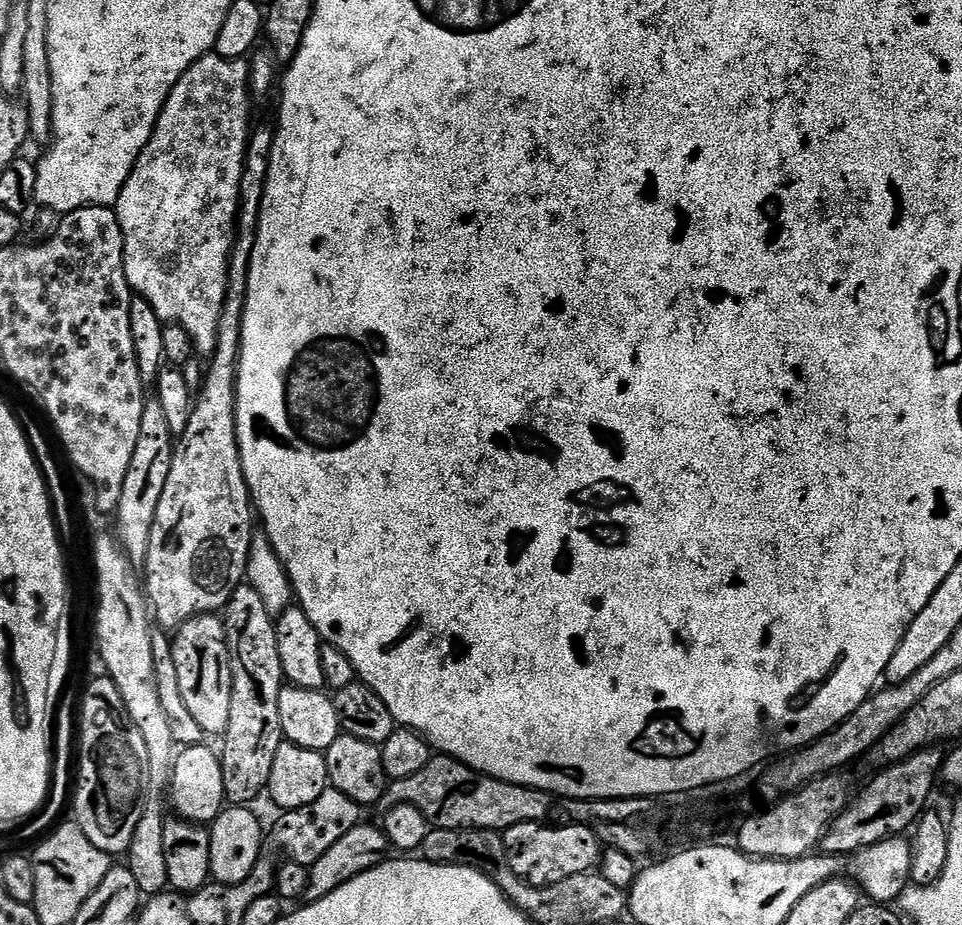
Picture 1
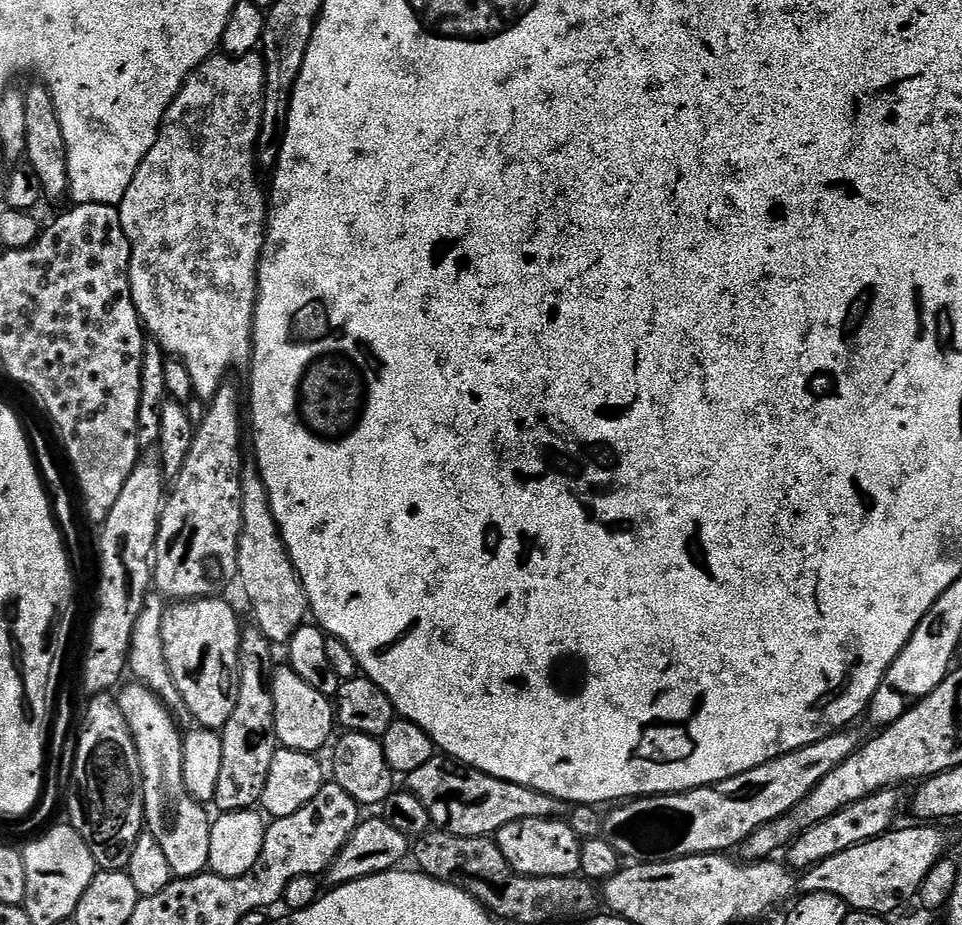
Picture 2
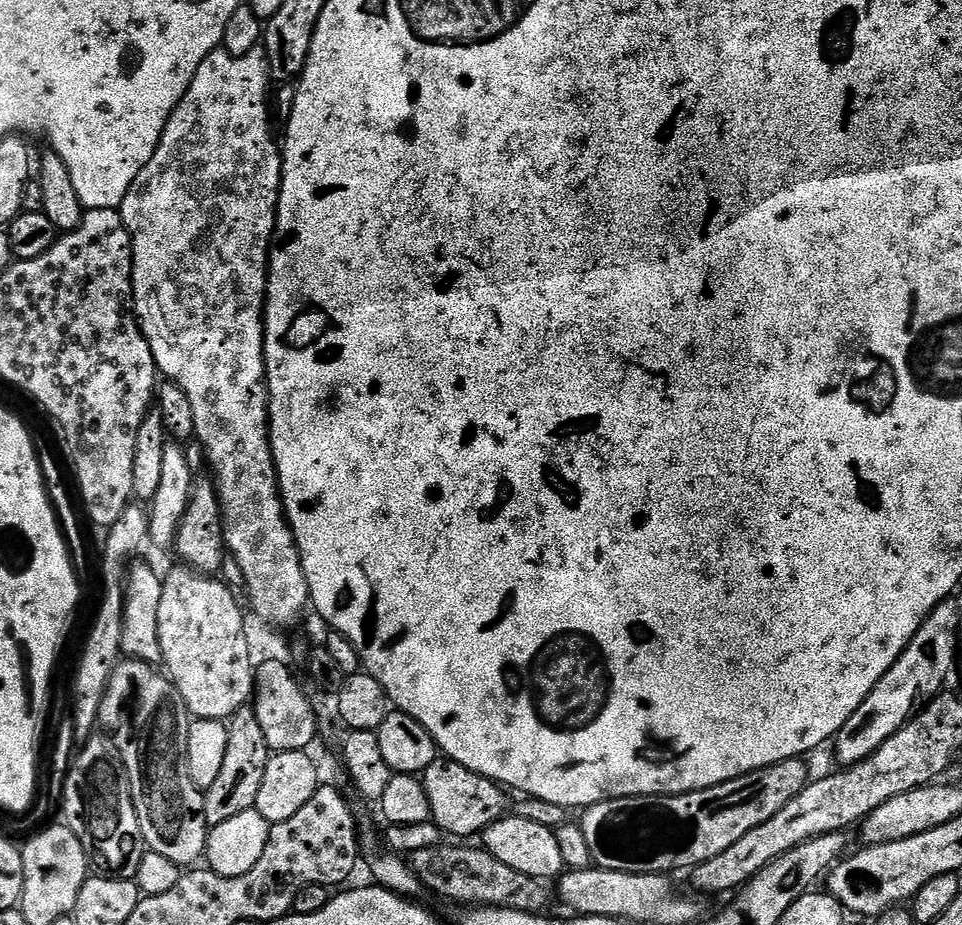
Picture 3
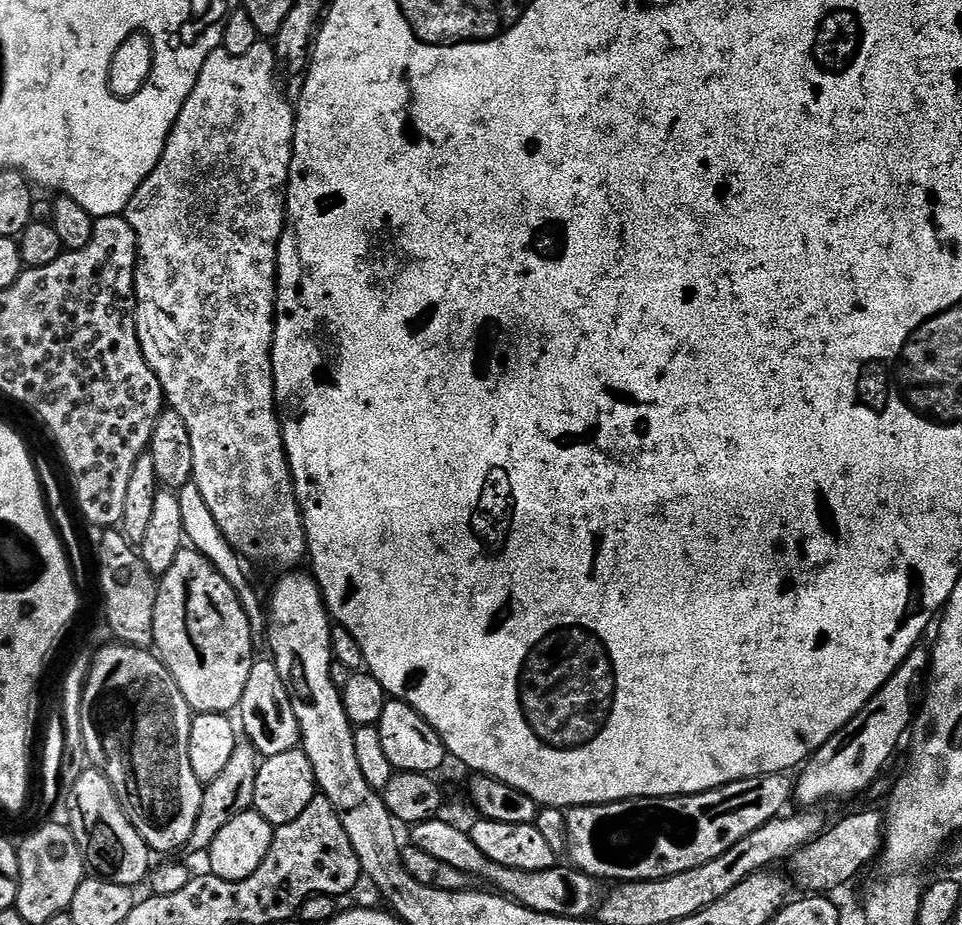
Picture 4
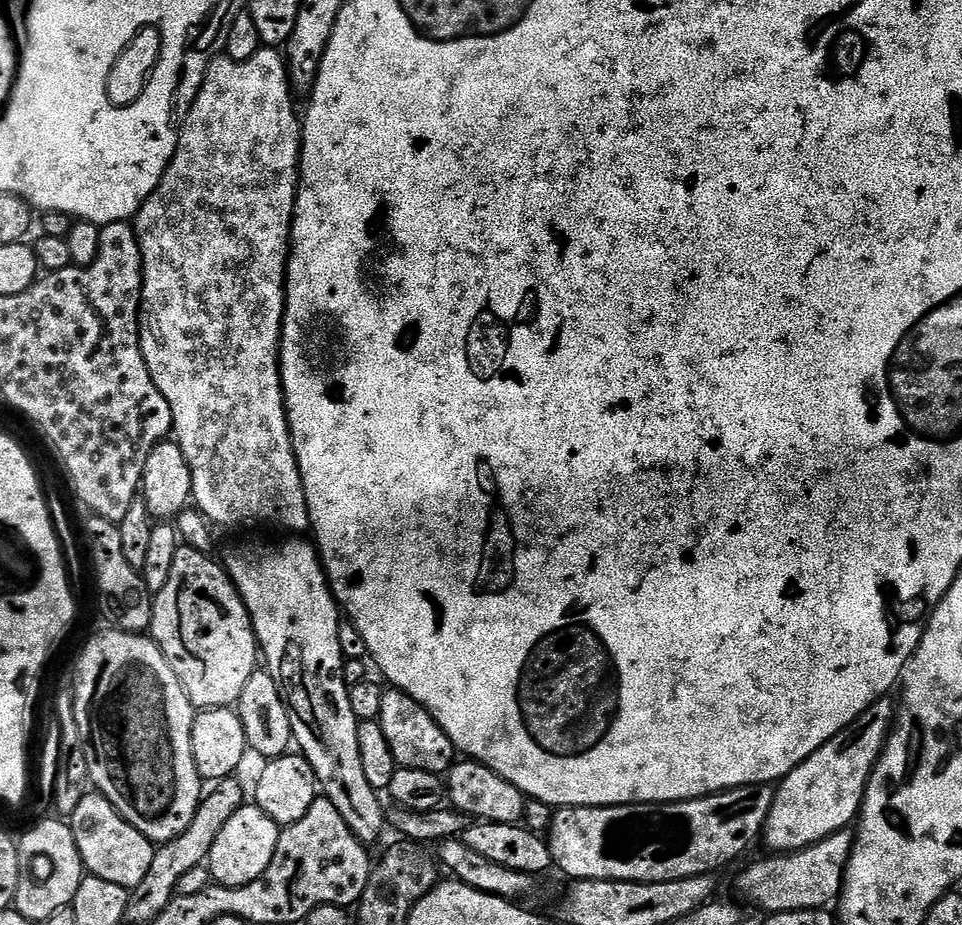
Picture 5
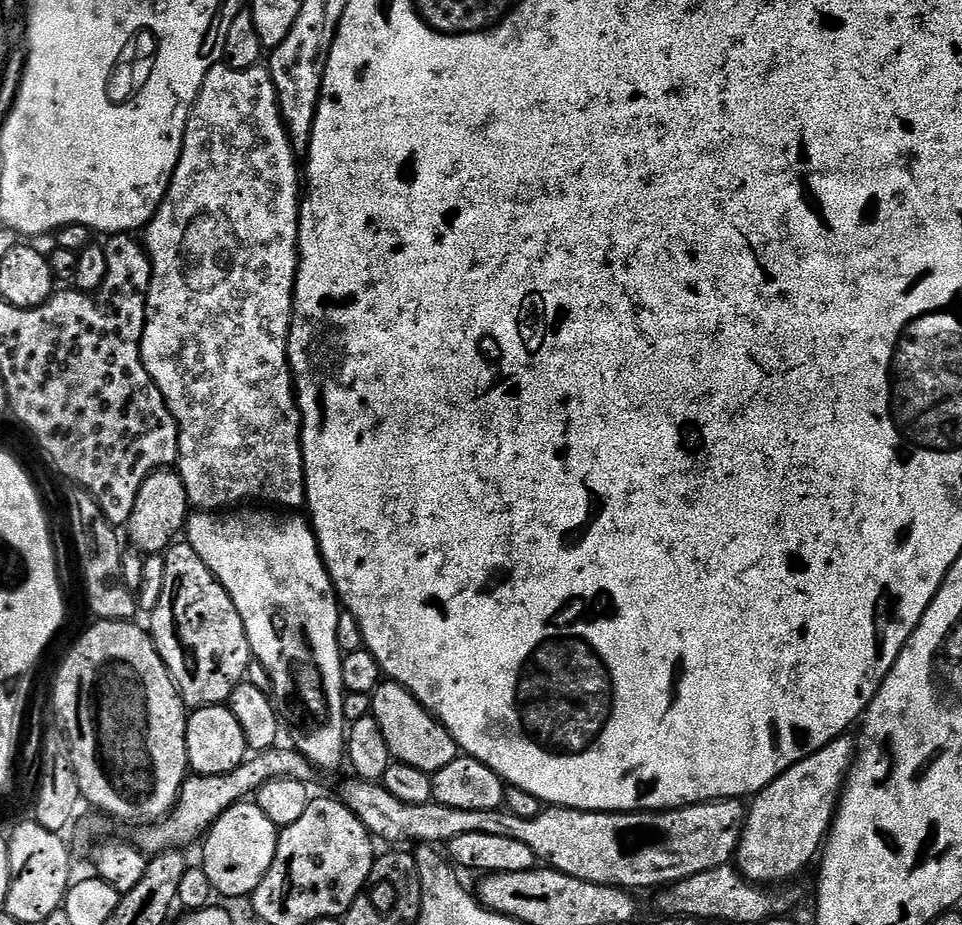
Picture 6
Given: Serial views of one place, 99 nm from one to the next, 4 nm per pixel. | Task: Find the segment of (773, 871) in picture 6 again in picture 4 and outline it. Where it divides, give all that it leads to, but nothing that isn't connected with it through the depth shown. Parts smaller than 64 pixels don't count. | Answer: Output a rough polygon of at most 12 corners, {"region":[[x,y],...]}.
{"region":[[917,646],[799,769],[794,800],[870,787],[914,723]]}

